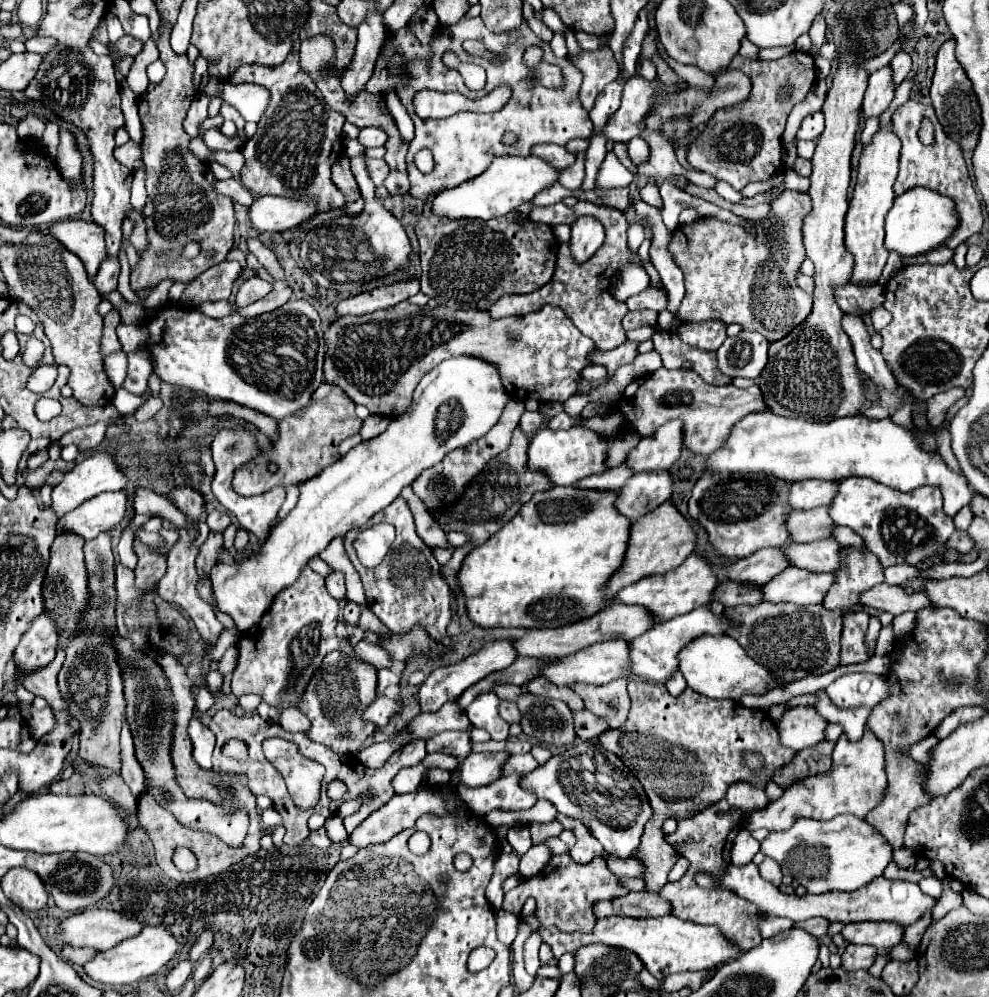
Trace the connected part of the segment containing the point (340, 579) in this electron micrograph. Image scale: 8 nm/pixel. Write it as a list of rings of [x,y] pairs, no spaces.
[[[334,571],[330,577],[326,577],[326,587],[330,591],[330,595],[336,601],[344,601],[346,599],[346,589],[344,589],[344,575]]]

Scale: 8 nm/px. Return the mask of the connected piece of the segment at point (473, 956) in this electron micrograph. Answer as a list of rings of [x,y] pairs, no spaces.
[[[478,947],[471,952],[468,958],[468,970],[471,973],[479,972],[491,963],[494,958],[494,952],[488,947]]]

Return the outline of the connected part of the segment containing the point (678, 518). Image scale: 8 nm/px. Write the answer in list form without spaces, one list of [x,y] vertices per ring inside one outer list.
[[[674,501],[662,503],[660,507],[656,507],[654,511],[650,511],[648,515],[644,515],[642,519],[632,523],[624,565],[610,579],[608,589],[606,589],[606,597],[616,597],[616,593],[622,587],[626,587],[630,583],[636,583],[638,579],[642,579],[646,575],[664,573],[664,571],[670,571],[670,569],[678,567],[694,551],[696,541],[698,541],[696,531],[692,529],[690,521],[686,517],[682,517],[682,513],[674,505]]]

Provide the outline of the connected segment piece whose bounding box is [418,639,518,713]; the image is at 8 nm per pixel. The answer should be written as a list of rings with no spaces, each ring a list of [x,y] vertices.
[[[500,639],[500,641],[490,641],[490,643],[486,643],[478,653],[470,655],[468,659],[464,659],[464,661],[460,661],[460,663],[456,663],[456,665],[440,667],[440,669],[432,671],[432,673],[428,675],[428,679],[424,681],[424,685],[420,687],[420,691],[418,691],[418,701],[420,701],[422,711],[430,711],[430,713],[432,713],[432,711],[438,711],[446,701],[460,697],[464,689],[468,689],[470,685],[478,683],[478,681],[484,679],[486,675],[510,667],[516,657],[518,657],[518,655],[516,655],[516,651],[514,651],[512,641]]]

